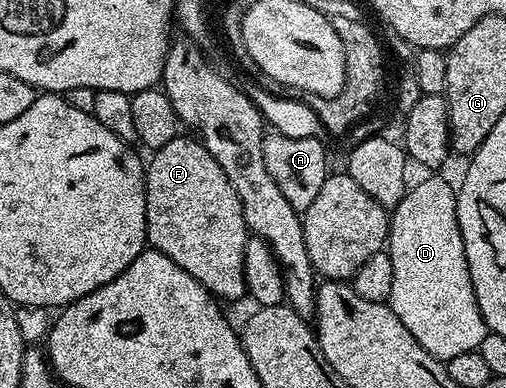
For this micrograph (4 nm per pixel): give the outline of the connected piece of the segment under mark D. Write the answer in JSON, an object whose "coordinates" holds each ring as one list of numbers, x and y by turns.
{"coordinates":[[430,174,427,180,422,180,418,185,411,187,402,195,402,200,398,203,388,216,388,251,392,258,392,294,389,298,390,309,396,314,396,318,400,318,400,322,404,322,404,326,408,326,408,330,412,334,412,338,416,338,416,342,420,342,420,346,424,346,424,350,428,350,428,354,432,354,440,361,451,360,456,358,456,354,468,354,475,351,480,346,480,342,484,342,488,331,484,318,480,314,480,306,476,302,476,294,472,290,472,278,468,274,468,258,464,254,464,238,460,234,460,222,456,214,456,206,458,205,458,197,455,190,448,186,447,182,438,174]]}

